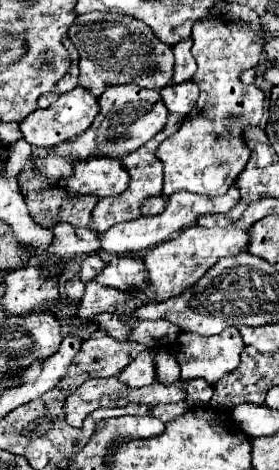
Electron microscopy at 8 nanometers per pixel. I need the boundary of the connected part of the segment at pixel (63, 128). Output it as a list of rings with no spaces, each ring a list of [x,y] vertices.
[[[77,87],[75,91],[69,91],[67,95],[61,95],[51,107],[47,107],[43,111],[33,111],[21,123],[21,133],[23,133],[23,139],[29,145],[53,147],[53,145],[69,141],[75,135],[81,135],[83,131],[87,131],[87,127],[91,127],[91,123],[93,123],[93,119],[95,119],[97,113],[99,113],[97,99],[89,91],[83,91],[81,87]]]

